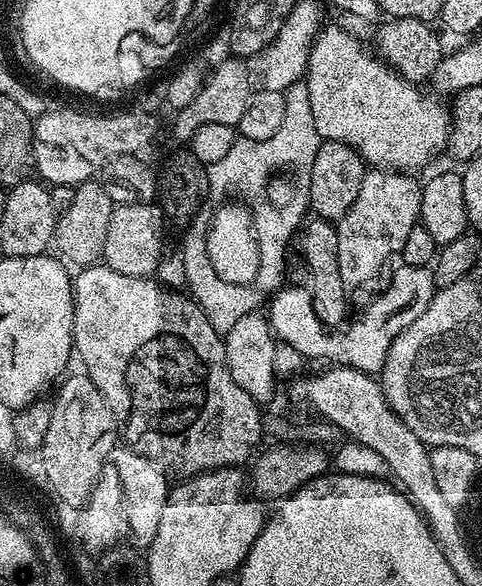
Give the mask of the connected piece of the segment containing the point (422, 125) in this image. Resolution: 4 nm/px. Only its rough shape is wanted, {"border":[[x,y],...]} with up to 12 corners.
{"border":[[339,25],[305,84],[323,141],[414,174],[453,113]]}

